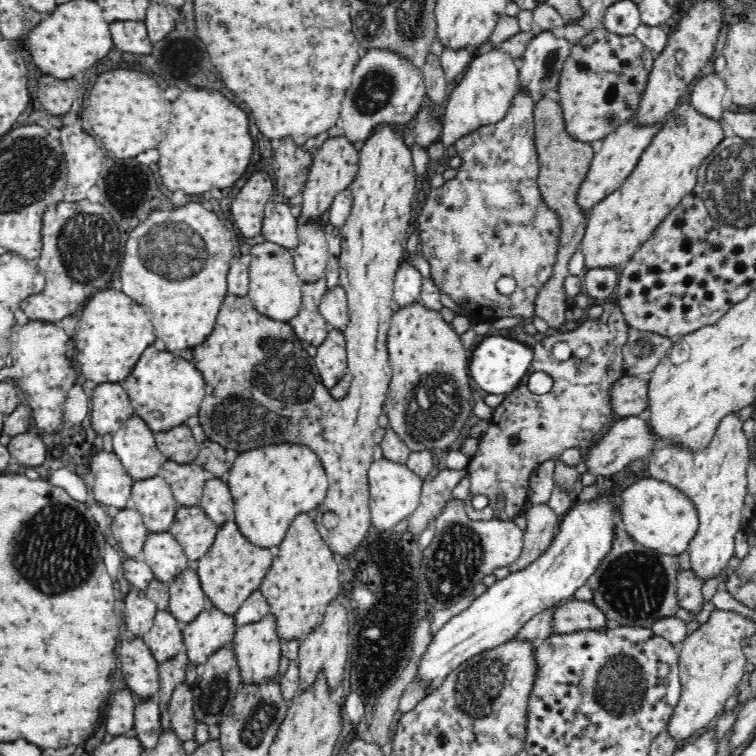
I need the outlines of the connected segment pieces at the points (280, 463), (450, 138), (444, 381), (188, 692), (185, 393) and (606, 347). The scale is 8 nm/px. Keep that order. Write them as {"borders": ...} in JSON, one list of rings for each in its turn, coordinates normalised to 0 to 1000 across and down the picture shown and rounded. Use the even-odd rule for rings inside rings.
{"borders":[[[[381,585],[328,595],[310,606],[302,624],[300,639],[308,656],[311,692],[317,704],[344,725],[370,721],[386,688],[399,677],[421,672],[435,646],[426,610],[410,593]]],[[[659,62],[640,71],[626,73],[611,103],[603,114],[594,118],[595,124],[585,148],[587,151],[586,171],[579,188],[593,196],[608,185],[608,181],[632,168],[655,164],[669,155],[677,132],[688,122],[687,95],[680,79],[675,70]]],[[[557,399],[528,407],[519,417],[512,439],[512,464],[520,496],[508,537],[516,566],[540,589],[542,595],[585,595],[614,578],[616,558],[626,550],[626,525],[622,512],[620,475],[614,455],[597,427],[589,425],[583,411],[569,410]]],[[[241,902],[230,913],[222,942],[229,966],[241,981],[258,976],[261,950],[255,940],[255,921],[259,917],[250,905]]],[[[204,458],[188,468],[172,497],[159,508],[172,521],[172,532],[180,548],[190,553],[205,573],[220,571],[243,561],[251,550],[259,550],[270,529],[270,500],[265,489],[259,489],[259,484],[249,476],[238,471],[233,474],[228,466],[212,466]]],[[[800,401],[791,422],[771,422],[759,437],[735,439],[708,455],[701,493],[722,492],[730,497],[731,511],[721,521],[706,521],[696,507],[688,508],[665,526],[659,540],[652,541],[646,567],[634,579],[630,601],[616,619],[623,653],[614,661],[615,676],[624,688],[672,689],[690,679],[700,663],[700,632],[717,611],[735,610],[751,593],[772,598],[802,574],[815,556],[807,536],[807,513],[825,497],[823,456],[829,451],[833,434],[817,401]],[[738,452],[778,455],[783,464],[775,476],[758,468],[753,476],[741,479],[730,467]],[[631,653],[640,653],[648,664],[636,675],[624,671],[623,659]],[[661,656],[665,656],[668,672],[656,680],[655,667]]]]}

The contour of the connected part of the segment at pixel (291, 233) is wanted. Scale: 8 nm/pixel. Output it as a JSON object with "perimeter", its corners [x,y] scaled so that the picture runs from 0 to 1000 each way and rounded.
{"perimeter":[[[354,266],[351,270],[345,302],[345,311],[351,319],[382,331],[394,325],[393,284],[385,276],[378,269]]]}

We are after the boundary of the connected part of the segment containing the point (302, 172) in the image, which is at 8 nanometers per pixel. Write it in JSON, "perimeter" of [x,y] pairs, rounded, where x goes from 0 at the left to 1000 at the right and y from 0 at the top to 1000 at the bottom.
{"perimeter":[[[384,183],[370,188],[370,196],[362,198],[360,222],[365,249],[374,261],[386,262],[401,253],[414,209],[405,198],[398,198]]]}

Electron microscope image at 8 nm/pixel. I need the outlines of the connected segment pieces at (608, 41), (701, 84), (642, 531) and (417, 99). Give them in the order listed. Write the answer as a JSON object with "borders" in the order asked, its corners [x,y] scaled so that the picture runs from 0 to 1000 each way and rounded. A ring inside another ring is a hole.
{"borders":[[[[798,33],[775,45],[765,58],[757,58],[743,87],[738,116],[747,169],[754,181],[775,189],[796,187],[841,153],[866,75],[868,71],[840,46],[817,48]]],[[[937,98],[915,116],[911,132],[923,149],[951,161],[959,151],[955,132],[960,119],[955,98]]],[[[862,631],[848,634],[820,653],[820,698],[849,722],[894,735],[910,728],[923,701],[923,671],[902,648]]],[[[487,66],[468,93],[466,114],[458,119],[450,167],[455,169],[455,180],[466,190],[484,187],[504,164],[541,163],[562,136],[563,114],[556,90],[519,66]]]]}

